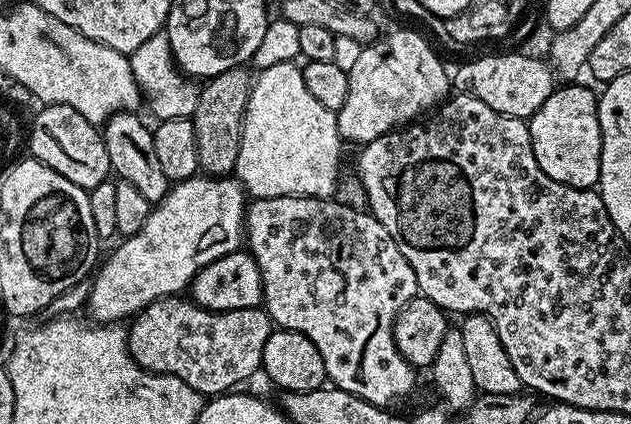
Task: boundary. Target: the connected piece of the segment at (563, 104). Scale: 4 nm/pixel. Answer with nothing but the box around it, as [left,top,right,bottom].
[529,85,601,188]

